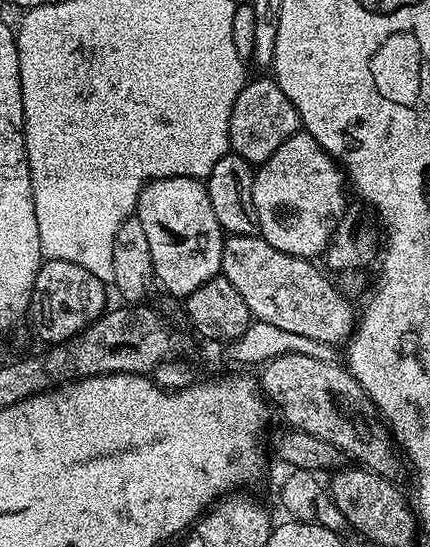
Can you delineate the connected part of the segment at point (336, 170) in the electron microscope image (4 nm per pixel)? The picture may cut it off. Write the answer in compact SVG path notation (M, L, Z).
M292 134L253 175L257 229L279 252L310 260L324 255L333 229L346 213L347 178L340 165L310 134Z

